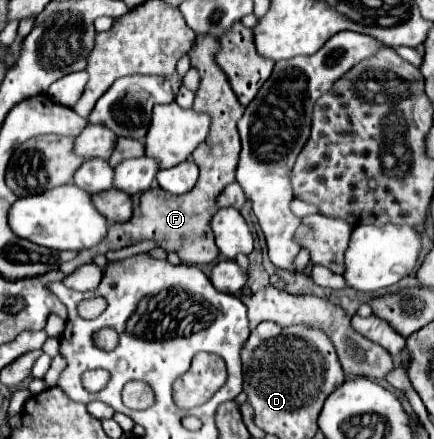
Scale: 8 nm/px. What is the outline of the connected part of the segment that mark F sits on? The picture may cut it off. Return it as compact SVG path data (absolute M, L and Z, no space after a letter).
M198 36L190 50L192 66L198 68L198 72L202 72L194 108L208 112L212 118L208 138L204 140L204 144L200 144L200 148L196 148L196 152L192 153L194 162L200 168L200 178L196 186L184 196L172 196L160 186L150 188L148 192L140 196L140 204L136 206L132 220L124 224L112 224L108 230L108 236L104 238L104 244L98 244L96 248L90 248L88 252L80 252L76 260L70 260L68 264L64 264L62 272L72 274L80 266L92 264L94 256L98 254L120 250L120 248L126 248L126 246L132 246L144 240L156 242L166 252L176 252L184 264L210 264L216 260L218 248L214 244L214 232L210 228L210 220L218 212L216 198L228 184L236 180L236 164L238 164L238 154L240 154L240 138L238 138L236 120L240 120L244 114L244 106L238 102L236 94L232 92L228 76L216 64L214 56L218 50L220 50L220 42L208 40L208 36Z

